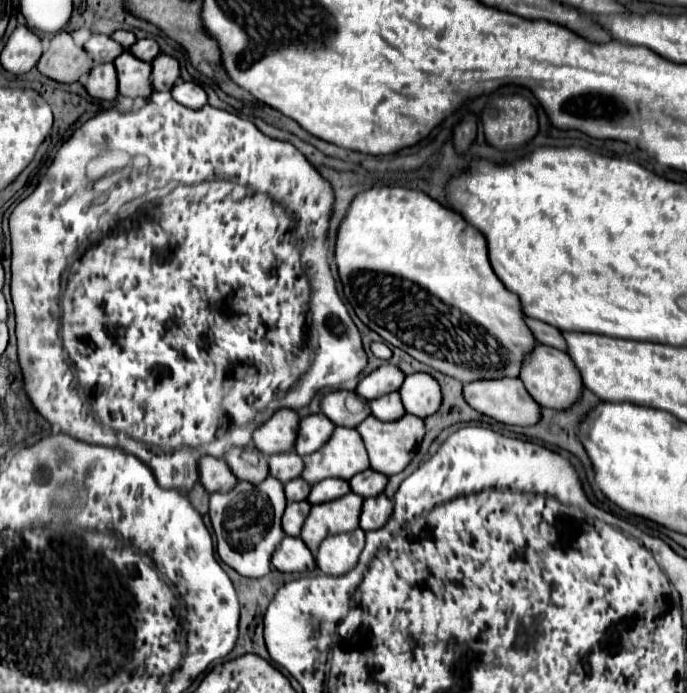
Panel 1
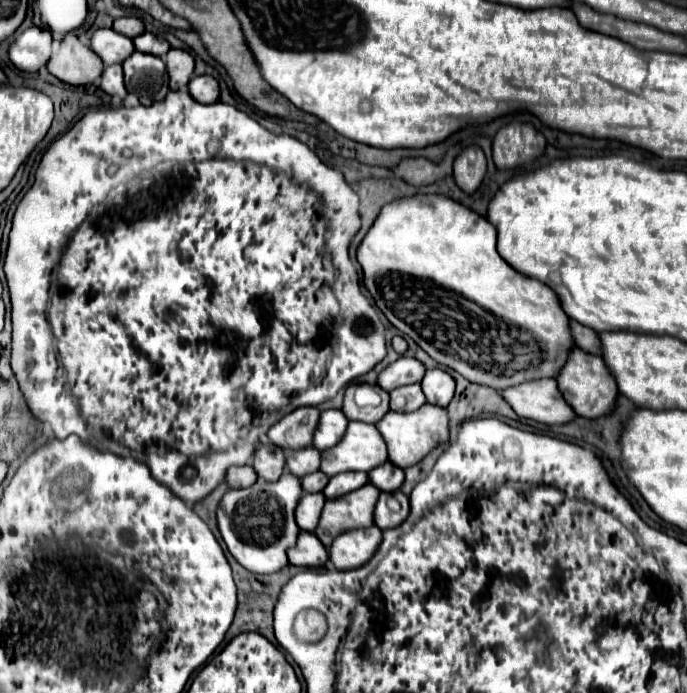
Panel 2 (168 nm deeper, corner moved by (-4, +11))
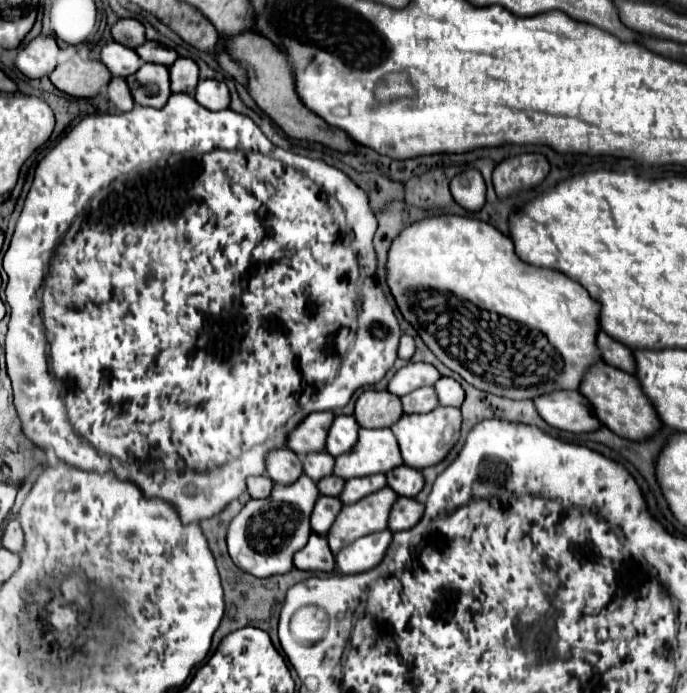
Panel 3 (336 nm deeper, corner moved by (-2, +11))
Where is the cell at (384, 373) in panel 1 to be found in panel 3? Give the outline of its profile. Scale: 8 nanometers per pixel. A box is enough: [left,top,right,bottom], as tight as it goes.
[387,362,439,396]

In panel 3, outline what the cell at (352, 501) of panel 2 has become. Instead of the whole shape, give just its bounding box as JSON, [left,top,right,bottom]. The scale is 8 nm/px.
[325,488,397,552]

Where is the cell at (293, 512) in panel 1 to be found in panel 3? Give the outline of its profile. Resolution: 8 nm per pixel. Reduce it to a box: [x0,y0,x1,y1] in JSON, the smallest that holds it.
[311,496,341,536]

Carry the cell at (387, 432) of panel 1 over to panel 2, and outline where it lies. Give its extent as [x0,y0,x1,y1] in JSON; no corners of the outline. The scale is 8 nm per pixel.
[377,404,449,470]

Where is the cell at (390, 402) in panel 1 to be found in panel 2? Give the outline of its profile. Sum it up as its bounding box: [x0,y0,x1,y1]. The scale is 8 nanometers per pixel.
[389,384,427,412]

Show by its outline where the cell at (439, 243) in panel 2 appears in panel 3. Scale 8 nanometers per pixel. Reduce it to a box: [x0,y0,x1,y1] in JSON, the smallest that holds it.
[387,214,601,400]

